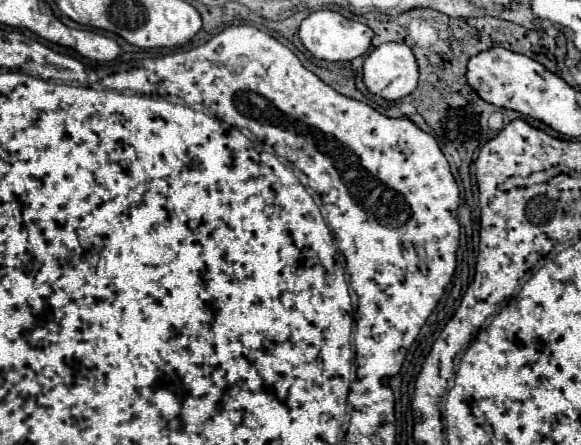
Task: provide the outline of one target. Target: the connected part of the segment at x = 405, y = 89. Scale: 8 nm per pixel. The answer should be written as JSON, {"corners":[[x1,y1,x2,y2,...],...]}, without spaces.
{"corners":[[405,43,379,45,363,65,363,83,383,99,407,97,415,91,417,79,417,61]]}

